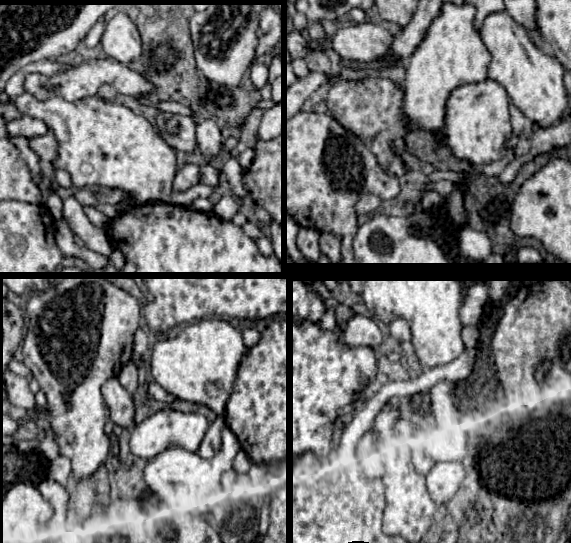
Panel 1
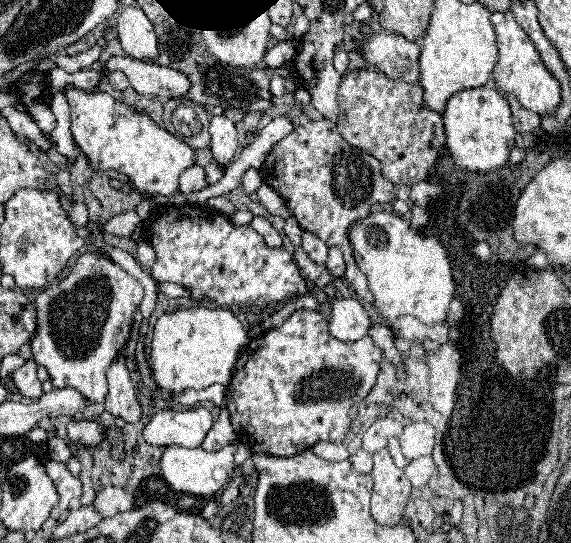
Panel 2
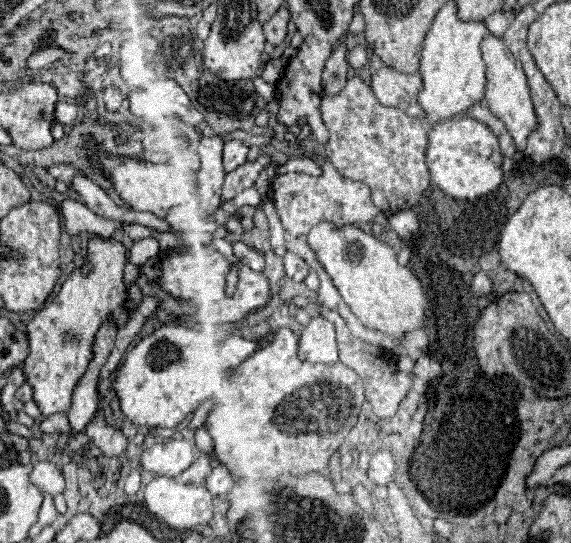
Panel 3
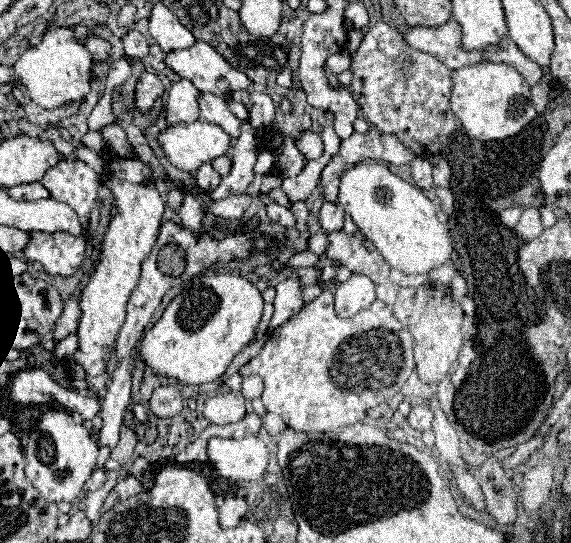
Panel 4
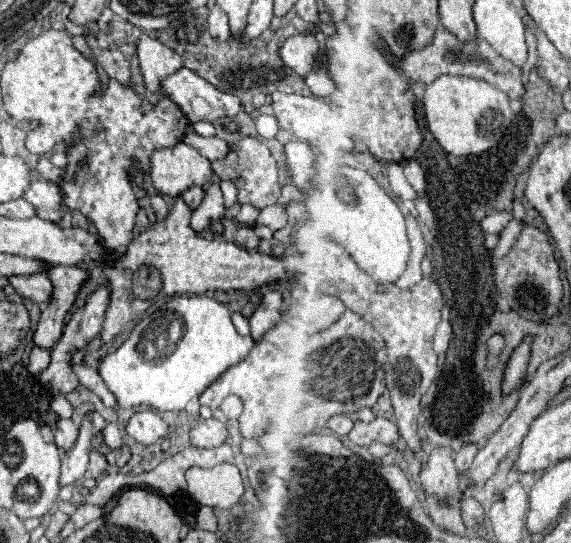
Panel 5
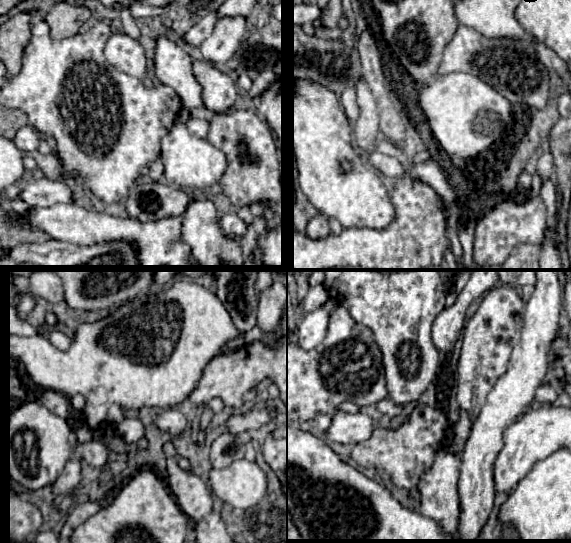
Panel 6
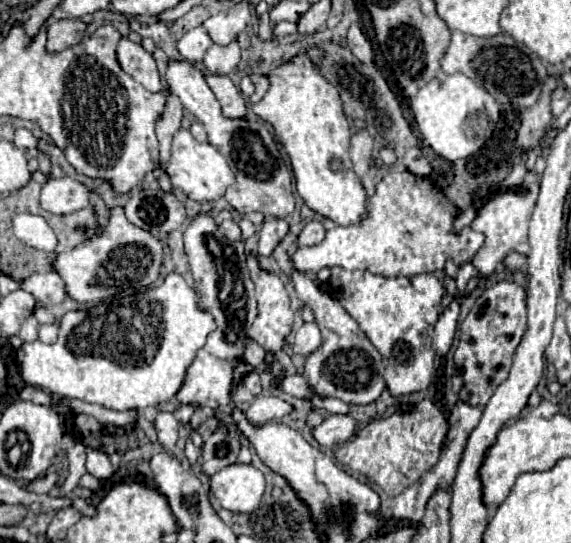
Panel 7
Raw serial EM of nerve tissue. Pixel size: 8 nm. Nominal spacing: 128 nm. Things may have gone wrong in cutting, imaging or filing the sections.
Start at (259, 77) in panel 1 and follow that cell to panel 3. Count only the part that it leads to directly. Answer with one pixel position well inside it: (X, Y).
(274, 69)

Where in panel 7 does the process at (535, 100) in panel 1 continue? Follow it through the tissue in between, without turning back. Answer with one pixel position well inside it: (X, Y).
(477, 13)

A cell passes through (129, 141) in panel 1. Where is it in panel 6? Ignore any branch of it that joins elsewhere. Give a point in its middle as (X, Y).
(190, 163)

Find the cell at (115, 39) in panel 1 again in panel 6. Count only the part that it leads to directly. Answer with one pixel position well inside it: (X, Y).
(174, 68)

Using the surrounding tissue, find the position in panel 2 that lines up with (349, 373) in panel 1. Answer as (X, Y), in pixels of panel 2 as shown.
(349, 363)

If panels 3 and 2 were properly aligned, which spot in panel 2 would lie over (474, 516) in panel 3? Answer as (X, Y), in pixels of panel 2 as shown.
(499, 484)

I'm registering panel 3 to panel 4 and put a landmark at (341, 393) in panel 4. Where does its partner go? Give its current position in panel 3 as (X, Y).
(291, 437)

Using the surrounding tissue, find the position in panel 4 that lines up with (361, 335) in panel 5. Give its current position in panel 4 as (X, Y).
(386, 321)

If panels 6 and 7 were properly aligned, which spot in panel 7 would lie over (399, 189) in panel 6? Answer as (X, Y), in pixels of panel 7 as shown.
(391, 193)

